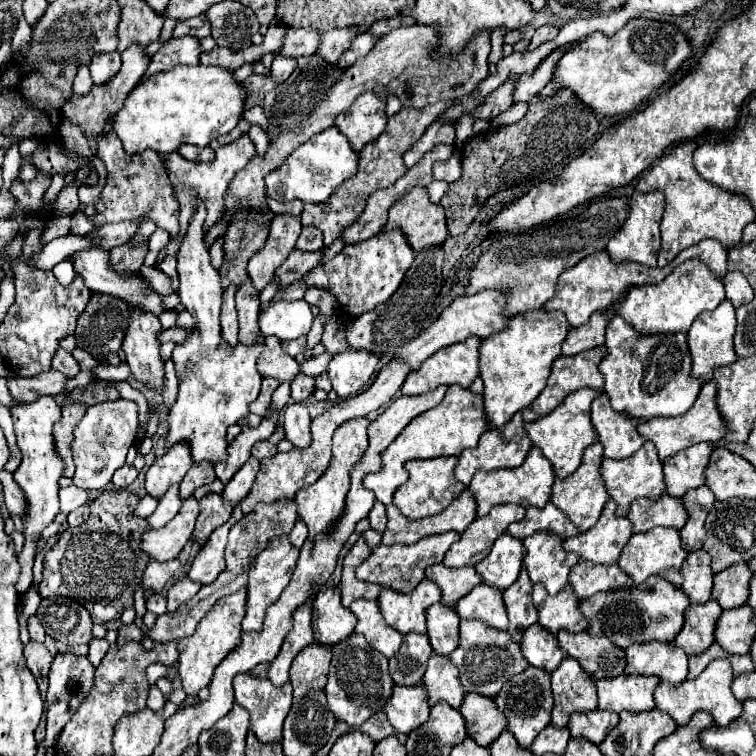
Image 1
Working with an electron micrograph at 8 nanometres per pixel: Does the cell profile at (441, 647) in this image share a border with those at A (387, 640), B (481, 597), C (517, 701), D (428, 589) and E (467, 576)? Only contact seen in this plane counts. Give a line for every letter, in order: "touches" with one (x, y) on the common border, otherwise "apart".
A: apart
B: touches (457, 613)
C: apart
D: touches (426, 616)
E: touches (446, 605)

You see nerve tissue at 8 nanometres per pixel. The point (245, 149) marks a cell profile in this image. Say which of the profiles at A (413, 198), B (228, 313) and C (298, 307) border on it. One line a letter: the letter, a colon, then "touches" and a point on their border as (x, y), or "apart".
A: apart
B: apart
C: apart

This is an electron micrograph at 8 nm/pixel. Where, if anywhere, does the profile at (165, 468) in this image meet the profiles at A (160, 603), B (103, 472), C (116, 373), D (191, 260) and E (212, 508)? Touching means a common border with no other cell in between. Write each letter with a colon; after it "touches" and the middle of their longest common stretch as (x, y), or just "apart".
A: apart
B: apart
C: apart
D: touches (188, 449)
E: apart

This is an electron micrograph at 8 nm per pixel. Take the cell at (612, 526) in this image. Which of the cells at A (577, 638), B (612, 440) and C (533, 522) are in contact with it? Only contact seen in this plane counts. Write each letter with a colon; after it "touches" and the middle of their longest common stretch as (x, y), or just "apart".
A: apart
B: apart
C: touches (572, 536)

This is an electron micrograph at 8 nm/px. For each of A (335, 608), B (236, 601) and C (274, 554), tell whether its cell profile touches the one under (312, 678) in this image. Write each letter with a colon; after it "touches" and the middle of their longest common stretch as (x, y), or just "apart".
A: touches (323, 644)
B: apart
C: apart

